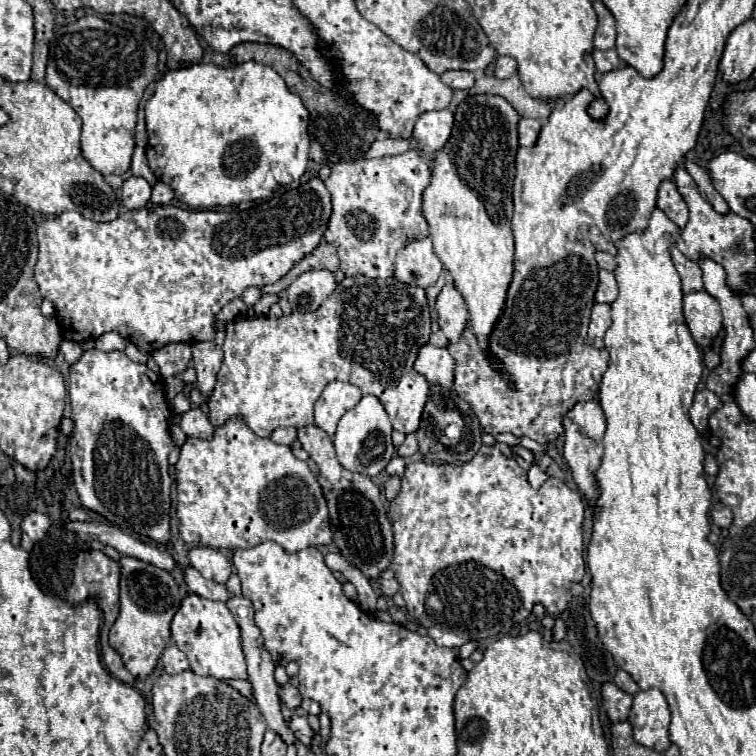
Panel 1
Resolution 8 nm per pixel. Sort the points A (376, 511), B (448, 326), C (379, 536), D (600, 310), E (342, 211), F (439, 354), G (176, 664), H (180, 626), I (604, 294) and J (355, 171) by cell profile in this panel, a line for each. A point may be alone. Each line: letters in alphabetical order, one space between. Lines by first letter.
A C
B
D
E J
F
G
H
I

